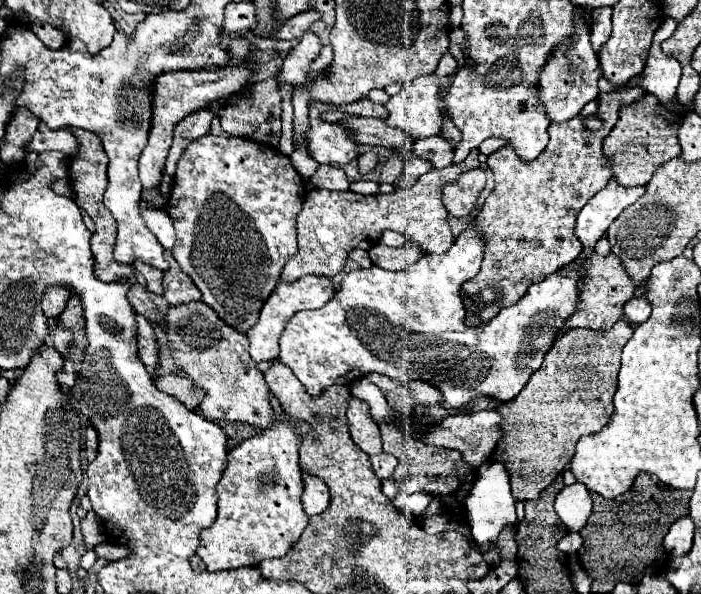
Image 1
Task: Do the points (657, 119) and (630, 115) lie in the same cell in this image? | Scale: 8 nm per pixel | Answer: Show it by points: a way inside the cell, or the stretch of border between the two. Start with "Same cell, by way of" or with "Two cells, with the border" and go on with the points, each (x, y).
Same cell, by way of (636, 122)

